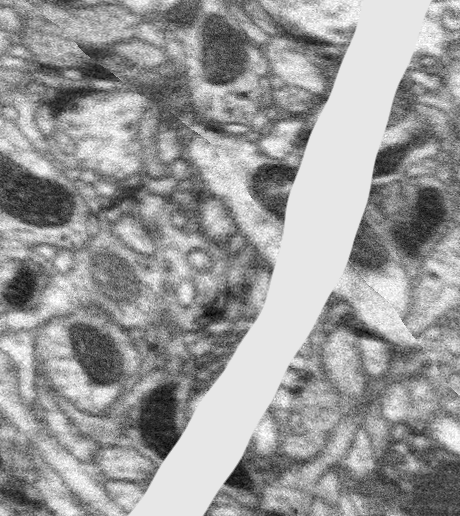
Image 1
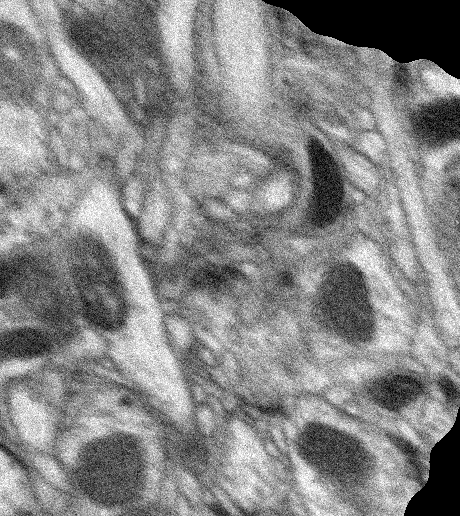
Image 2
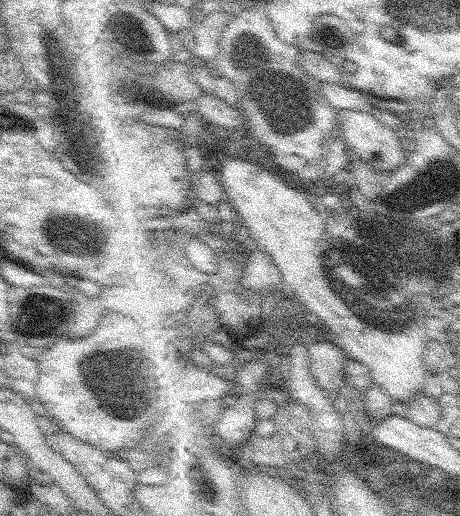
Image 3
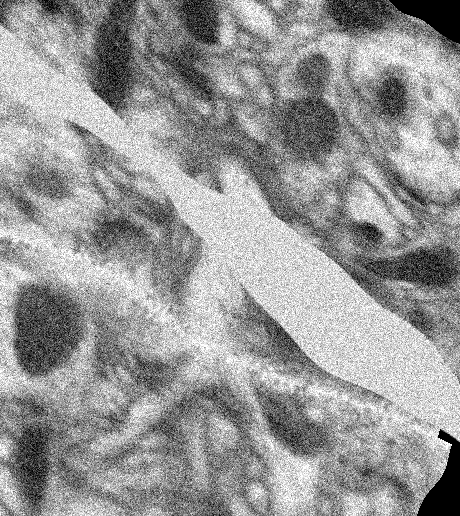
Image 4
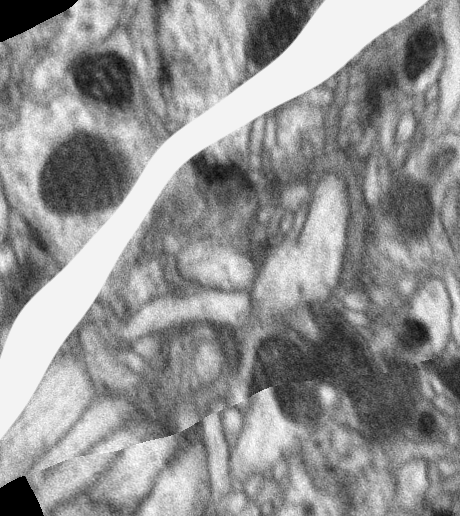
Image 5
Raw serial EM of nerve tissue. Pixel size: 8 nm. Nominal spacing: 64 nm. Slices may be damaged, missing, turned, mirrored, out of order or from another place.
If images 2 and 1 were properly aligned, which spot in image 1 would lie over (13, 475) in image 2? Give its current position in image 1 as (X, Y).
(290, 21)

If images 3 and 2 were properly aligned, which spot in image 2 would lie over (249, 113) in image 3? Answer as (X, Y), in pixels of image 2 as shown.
(155, 468)

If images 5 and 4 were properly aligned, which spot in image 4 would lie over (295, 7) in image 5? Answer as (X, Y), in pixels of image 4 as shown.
(116, 39)

